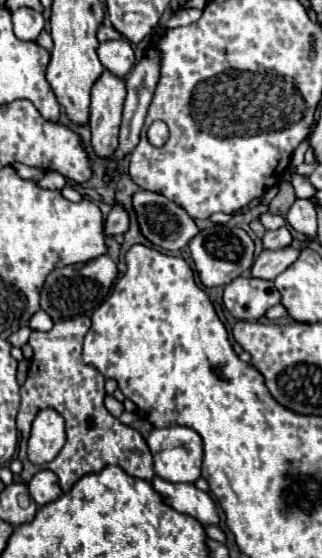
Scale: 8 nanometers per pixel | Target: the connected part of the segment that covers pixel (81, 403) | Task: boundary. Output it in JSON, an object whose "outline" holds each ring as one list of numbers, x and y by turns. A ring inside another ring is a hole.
{"outline":[[86,315,68,319,68,321,58,321,50,331,32,331,30,335,30,347,34,349,30,369,28,369,28,379,20,389,22,395,22,405,20,413,16,417,16,425,20,431,20,447,18,447,18,459,22,461,24,469,20,477,28,483,34,473,42,471,44,467,54,471,62,483,62,491,70,491,70,487,84,475,96,473,104,469,106,465,118,465,122,467,128,475,152,481,156,477,154,467,152,467,152,455,150,449,144,441,144,437,118,421,106,407,104,407,104,375,84,363,82,359,82,339,90,329,90,319],[52,407,56,409,64,419,66,419,66,445,58,457,46,465,34,465,26,457,26,441,30,437,30,423,34,415,40,409]]}

